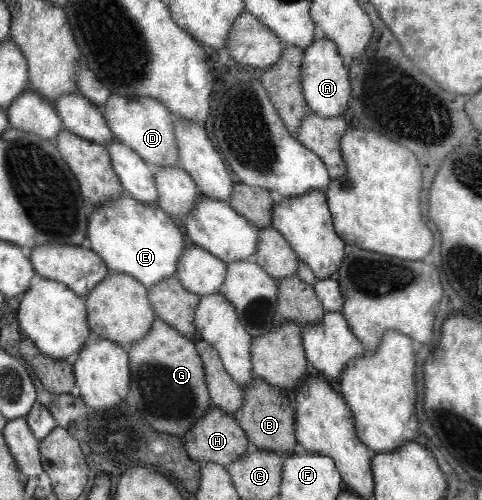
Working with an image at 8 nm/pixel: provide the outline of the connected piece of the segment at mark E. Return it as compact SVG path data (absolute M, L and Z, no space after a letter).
M123 193L91 210L87 223L86 246L104 260L109 271L129 274L146 288L176 273L183 254L183 239L171 217L155 203L144 204Z

